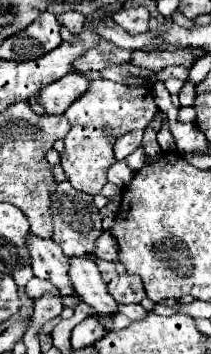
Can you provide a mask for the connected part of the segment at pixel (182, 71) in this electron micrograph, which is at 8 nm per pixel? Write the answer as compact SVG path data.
M174 65L174 67L168 67L168 69L164 69L162 73L156 73L156 79L158 79L158 81L166 81L168 77L176 77L176 79L188 81L188 75L190 75L190 69Z

